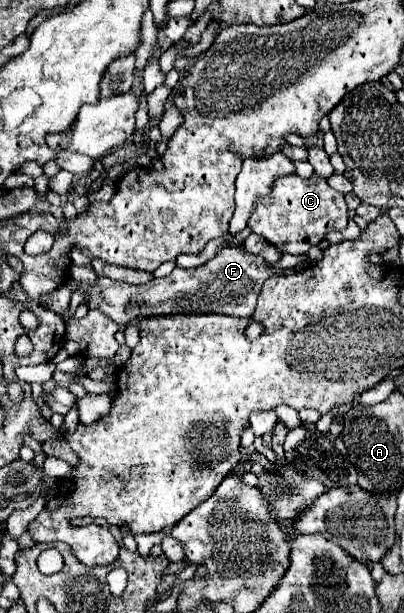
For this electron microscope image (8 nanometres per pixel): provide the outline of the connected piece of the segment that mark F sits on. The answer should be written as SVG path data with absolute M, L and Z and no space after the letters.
M224 249L214 259L204 263L198 269L180 269L174 271L164 279L154 279L146 285L128 285L118 283L102 277L96 287L90 287L90 301L92 309L100 309L120 327L134 323L136 319L148 319L156 315L190 315L190 313L224 313L236 317L252 317L256 307L256 297L260 293L262 283L280 271L270 269L270 265L244 249Z

